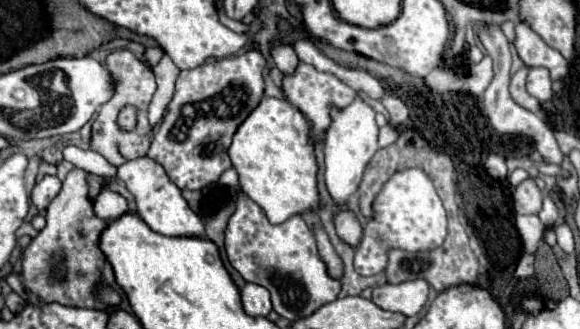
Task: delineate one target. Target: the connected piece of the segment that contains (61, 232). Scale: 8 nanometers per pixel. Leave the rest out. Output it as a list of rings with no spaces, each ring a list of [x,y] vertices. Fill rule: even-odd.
[[[77,167],[71,169],[67,173],[67,179],[63,181],[63,189],[49,203],[45,211],[47,225],[37,233],[37,237],[23,251],[21,281],[43,303],[59,303],[67,307],[87,307],[87,309],[107,309],[107,307],[121,305],[121,295],[109,285],[105,287],[101,275],[105,255],[99,249],[99,235],[103,229],[107,229],[109,221],[99,219],[95,215],[91,201],[87,201],[87,193],[89,193],[87,171]],[[57,252],[62,253],[63,265],[66,266],[60,268],[51,266],[56,265]],[[53,269],[59,269],[59,273],[63,275],[62,281],[49,281],[49,273],[53,272]]]

